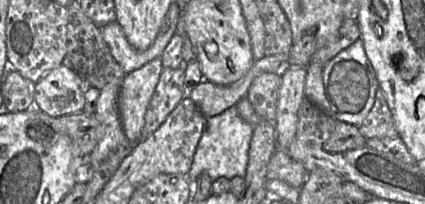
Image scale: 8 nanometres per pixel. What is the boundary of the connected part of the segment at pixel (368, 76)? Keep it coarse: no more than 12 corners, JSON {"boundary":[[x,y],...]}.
{"boundary":[[359,38],[328,61],[330,116],[359,127],[380,87]]}

